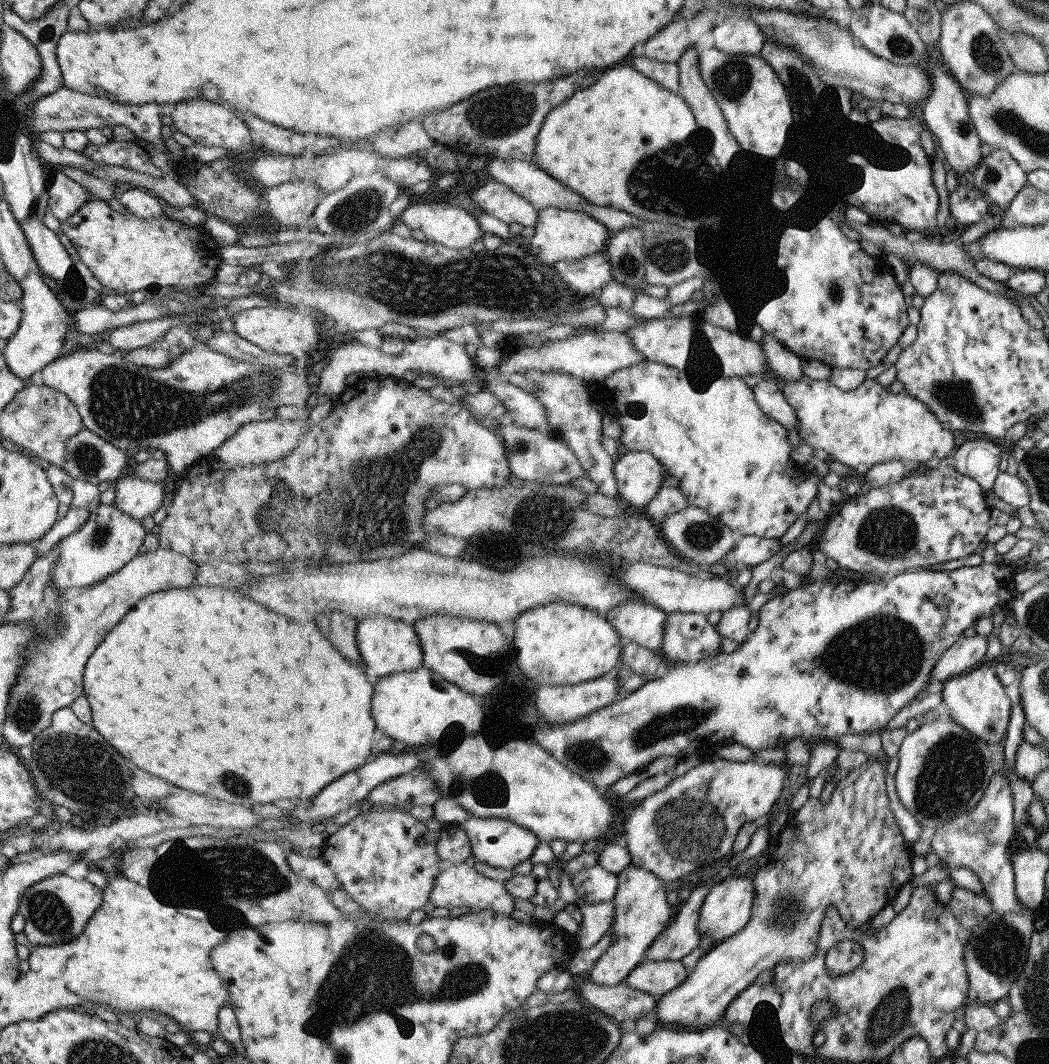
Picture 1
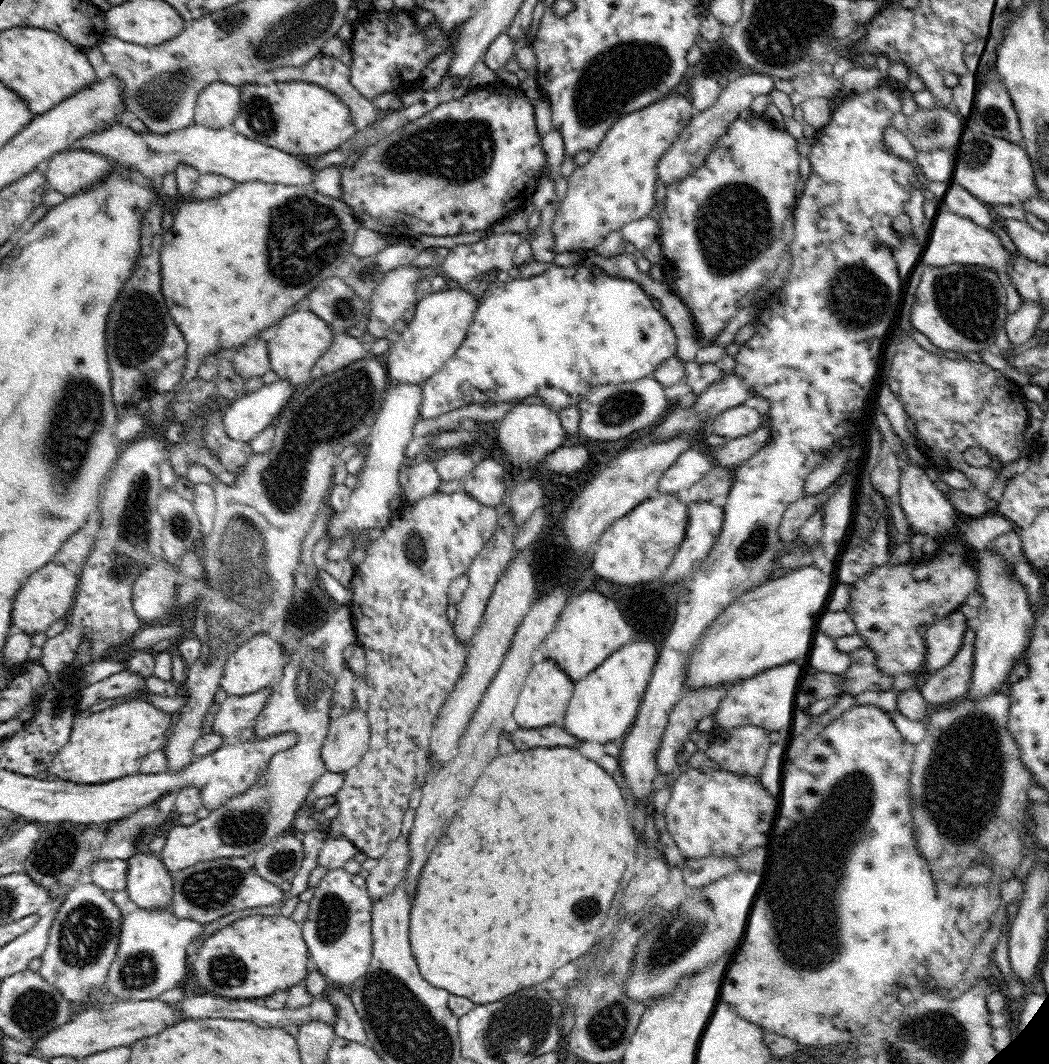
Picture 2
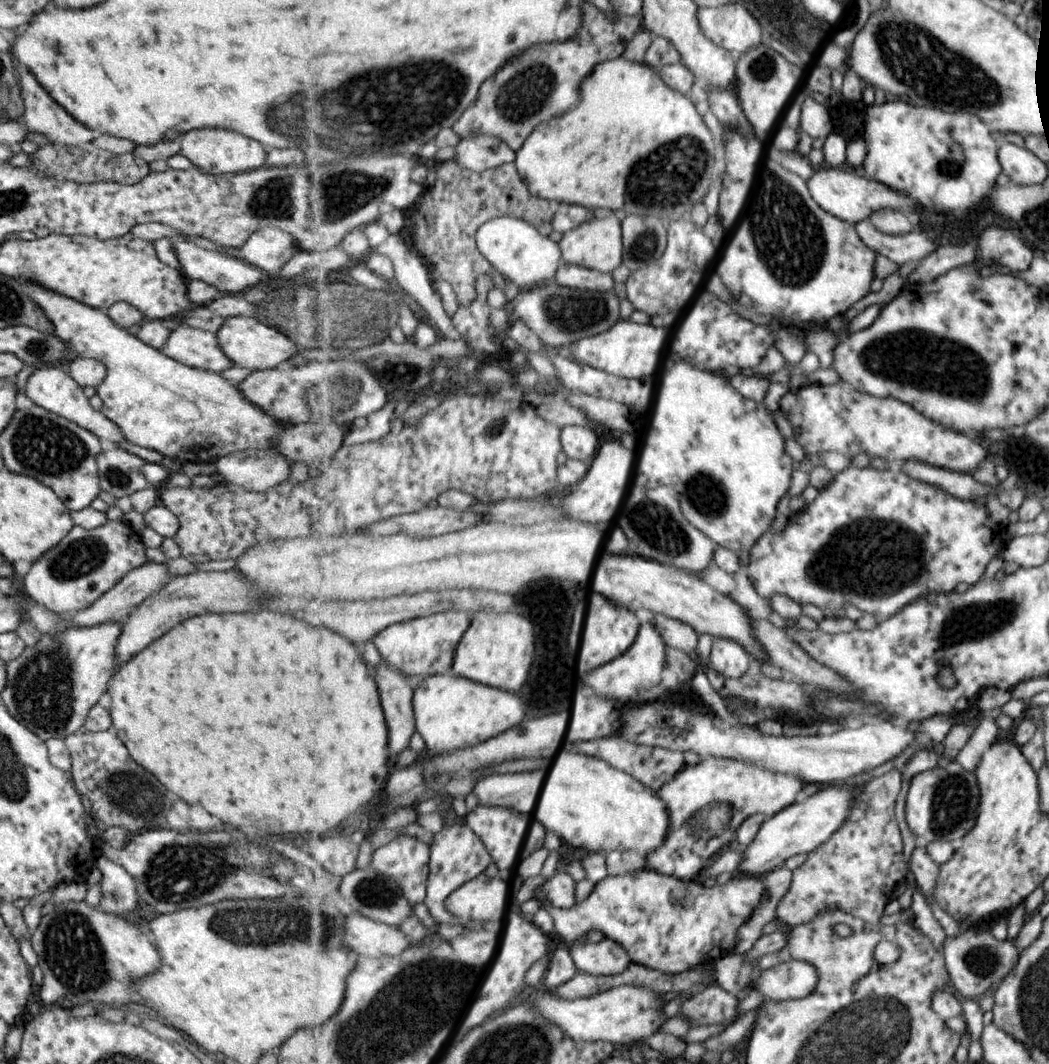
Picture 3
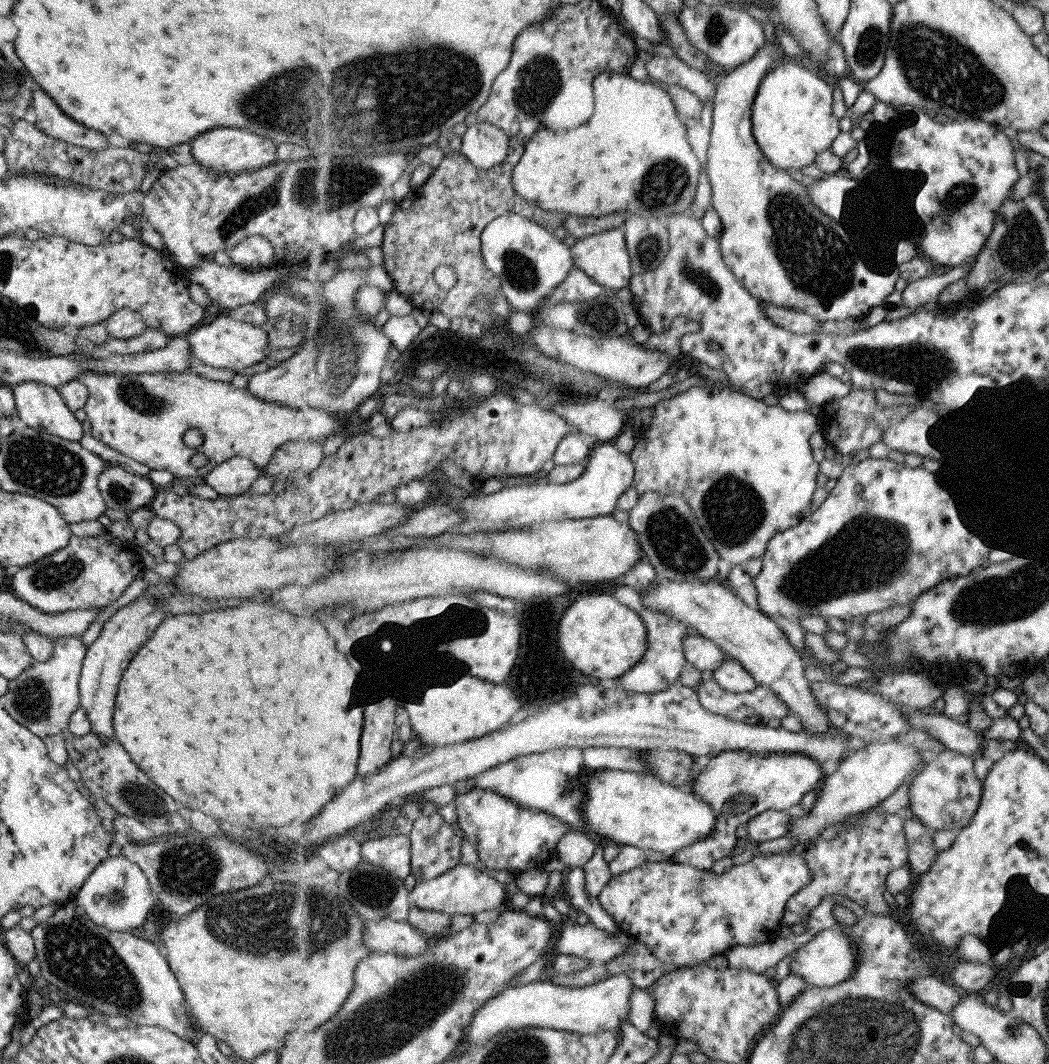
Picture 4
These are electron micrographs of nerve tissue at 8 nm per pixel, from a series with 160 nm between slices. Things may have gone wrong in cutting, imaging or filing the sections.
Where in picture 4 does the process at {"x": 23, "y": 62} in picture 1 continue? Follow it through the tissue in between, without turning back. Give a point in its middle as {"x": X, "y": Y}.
{"x": 50, "y": 119}

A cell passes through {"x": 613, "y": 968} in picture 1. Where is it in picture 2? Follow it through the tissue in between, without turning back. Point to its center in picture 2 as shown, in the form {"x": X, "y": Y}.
{"x": 896, "y": 599}

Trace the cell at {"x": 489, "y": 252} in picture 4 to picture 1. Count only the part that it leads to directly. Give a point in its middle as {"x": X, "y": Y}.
{"x": 442, "y": 221}

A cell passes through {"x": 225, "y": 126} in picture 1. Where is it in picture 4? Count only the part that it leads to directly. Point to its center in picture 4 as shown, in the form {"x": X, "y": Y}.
{"x": 227, "y": 150}

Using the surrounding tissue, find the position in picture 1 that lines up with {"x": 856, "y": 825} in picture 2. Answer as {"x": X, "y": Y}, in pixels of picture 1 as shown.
{"x": 452, "y": 995}

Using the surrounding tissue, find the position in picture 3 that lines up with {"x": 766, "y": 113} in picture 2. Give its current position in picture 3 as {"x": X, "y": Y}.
{"x": 999, "y": 525}

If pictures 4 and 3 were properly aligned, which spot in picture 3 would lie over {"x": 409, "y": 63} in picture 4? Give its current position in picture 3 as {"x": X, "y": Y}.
{"x": 393, "y": 73}

